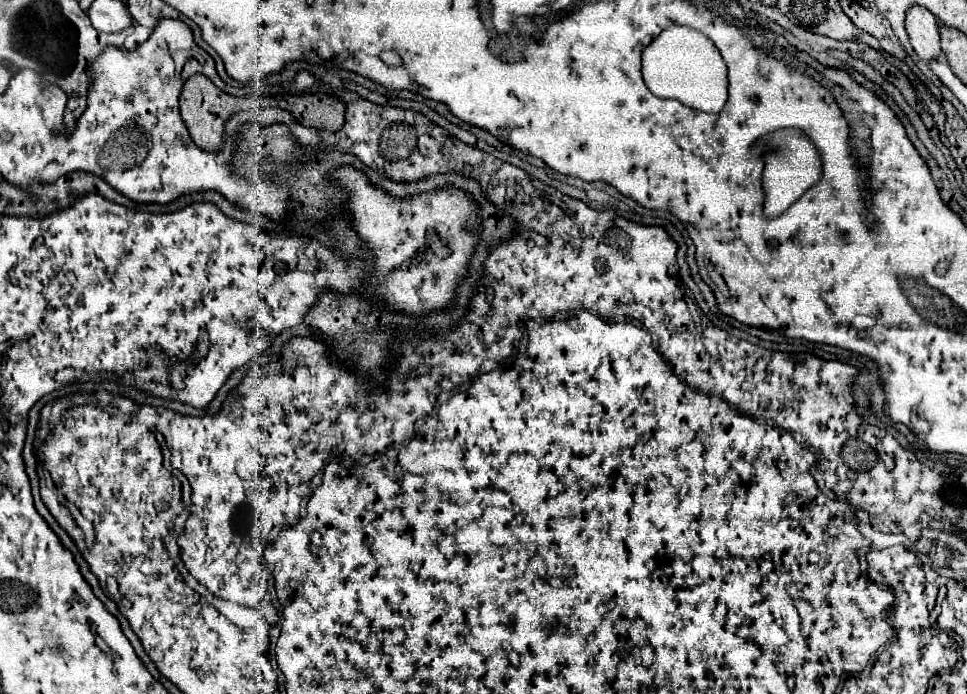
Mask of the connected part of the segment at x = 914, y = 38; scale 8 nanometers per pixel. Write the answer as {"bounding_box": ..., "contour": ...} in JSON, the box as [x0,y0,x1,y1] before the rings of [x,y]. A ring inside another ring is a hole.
{"bounding_box":[905,6,943,62],"contour":[[[915,6],[915,10],[907,14],[905,26],[907,26],[911,46],[923,62],[937,60],[943,54],[939,46],[939,24],[927,8]]]}

